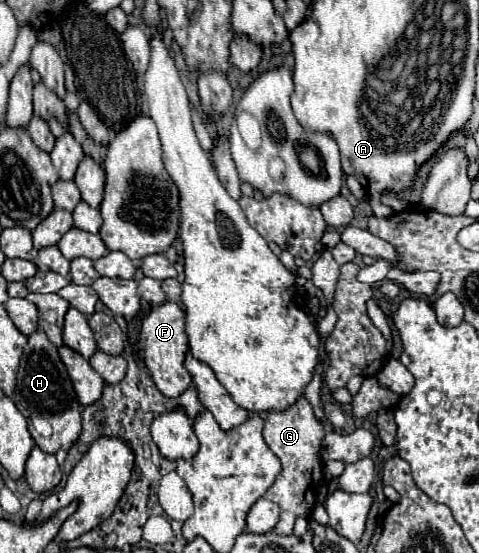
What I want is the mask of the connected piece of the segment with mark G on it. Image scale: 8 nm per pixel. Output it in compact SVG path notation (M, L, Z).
M301 398L297 404L287 408L285 412L267 414L263 424L263 438L271 452L281 460L281 472L275 478L273 486L267 490L265 498L277 502L281 508L281 518L275 526L277 534L293 534L293 524L297 516L309 516L315 504L315 496L319 486L323 484L323 462L317 452L323 442L323 424L315 420L311 404Z

